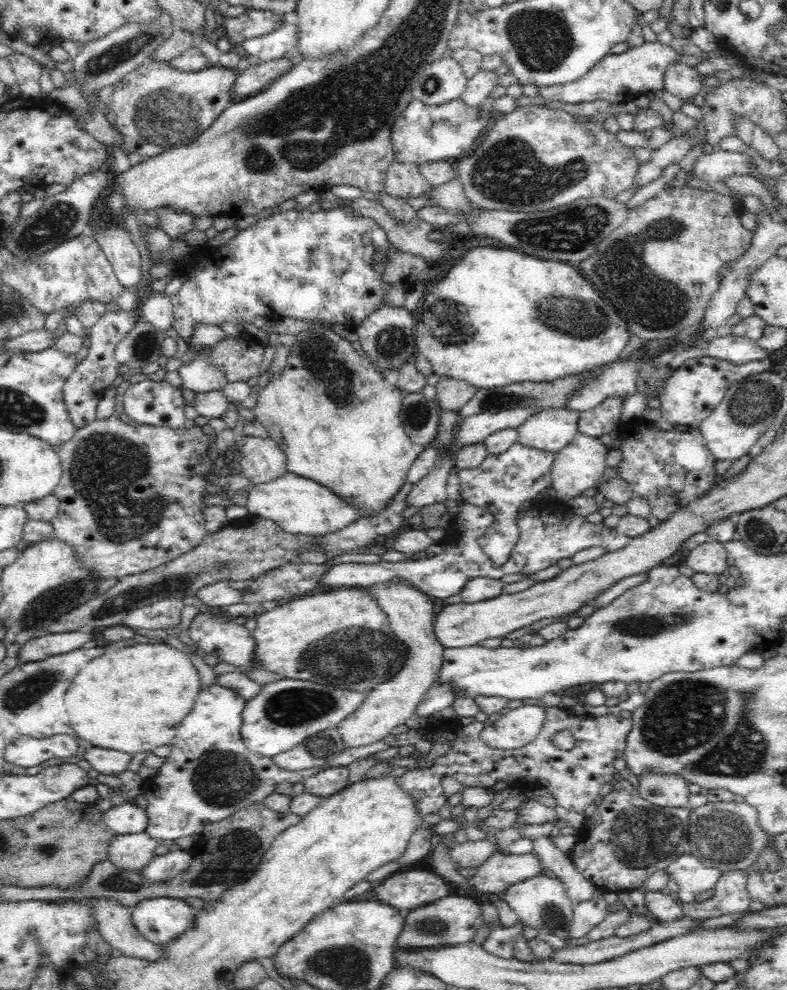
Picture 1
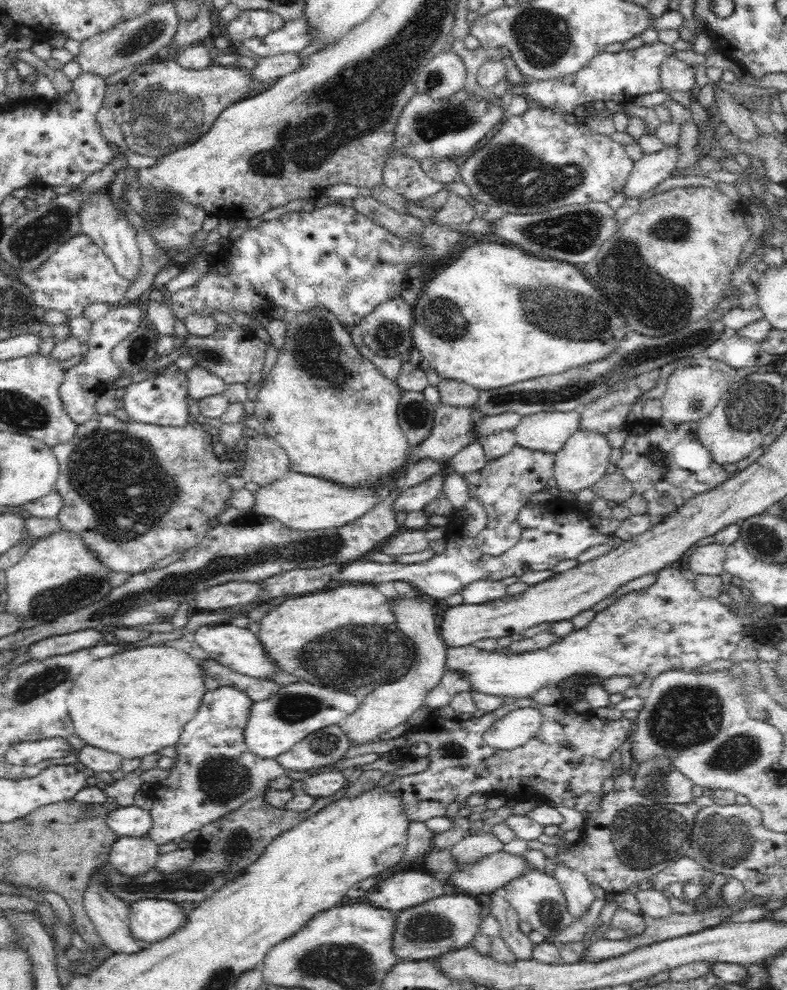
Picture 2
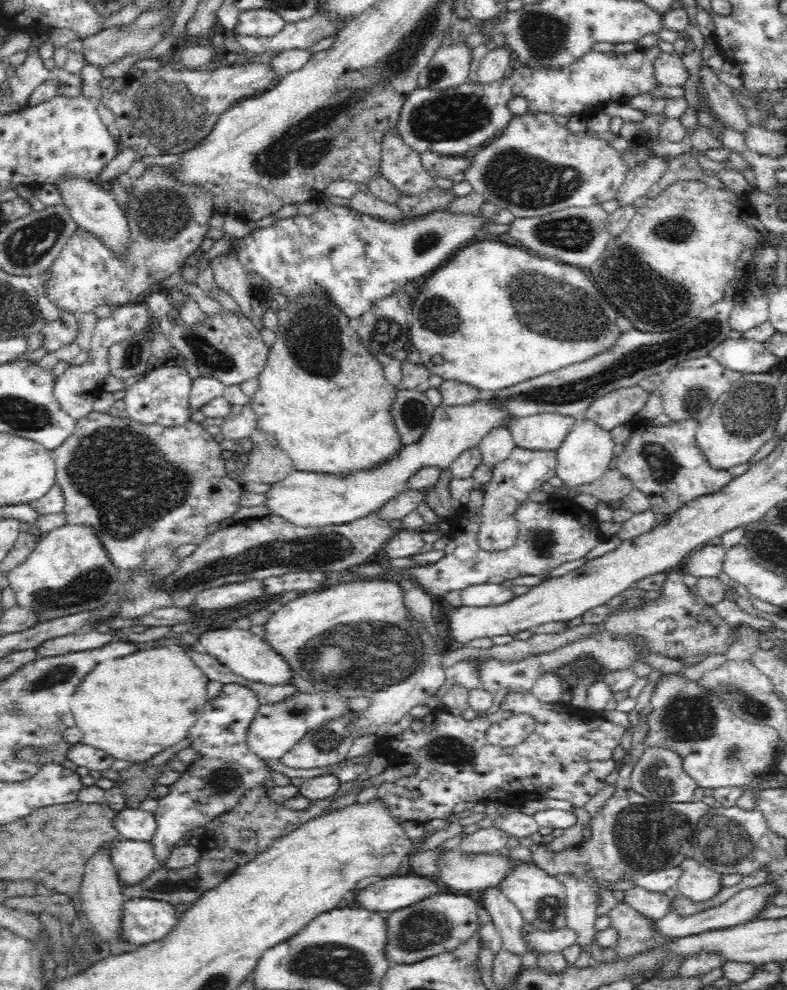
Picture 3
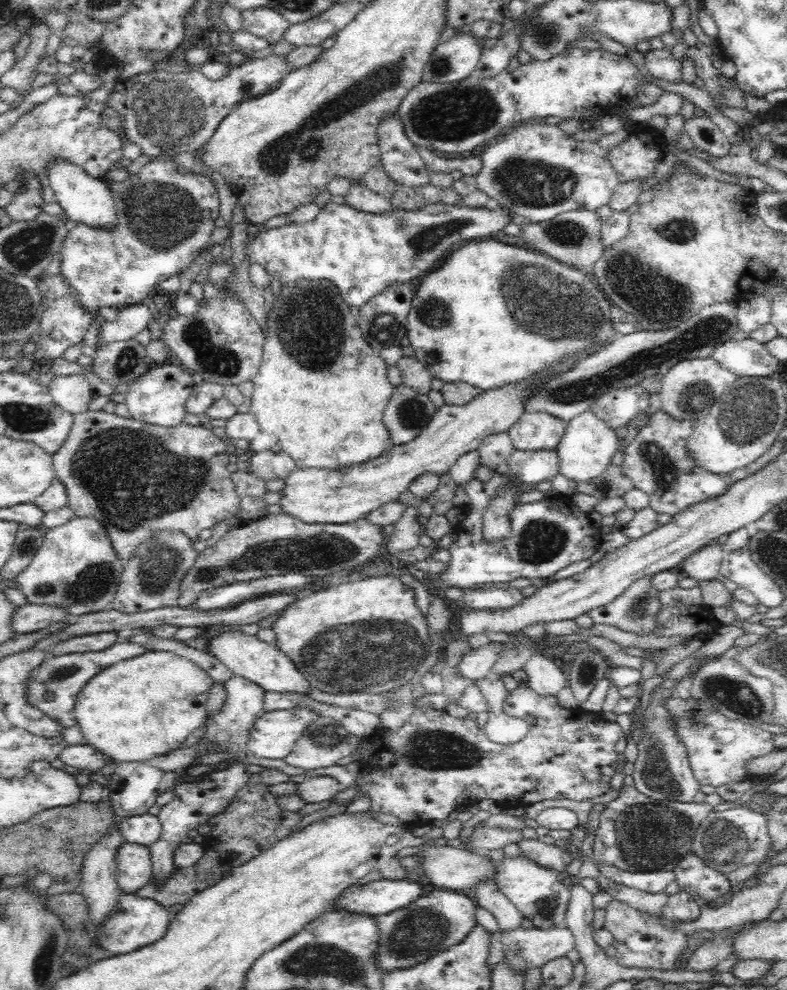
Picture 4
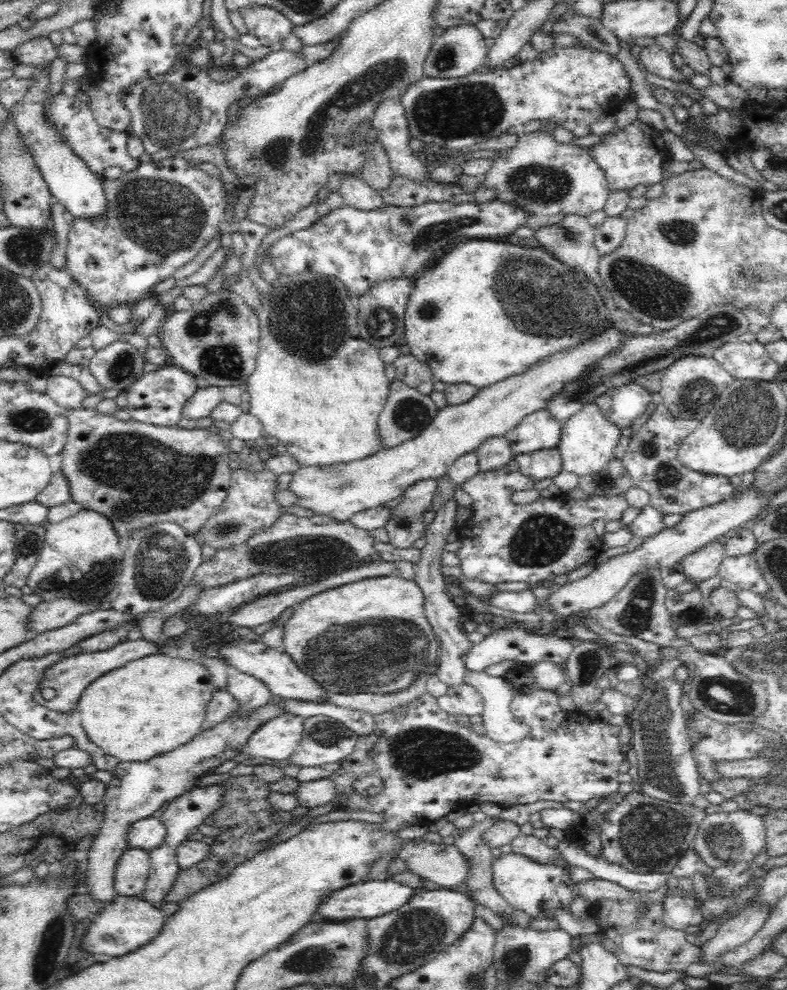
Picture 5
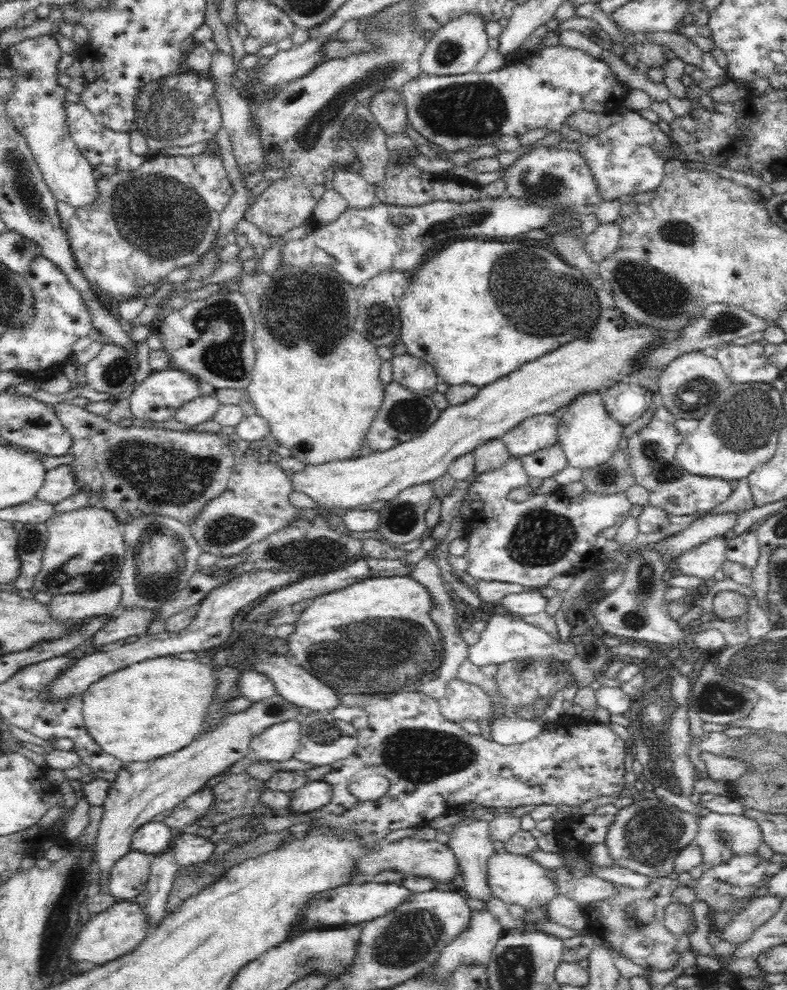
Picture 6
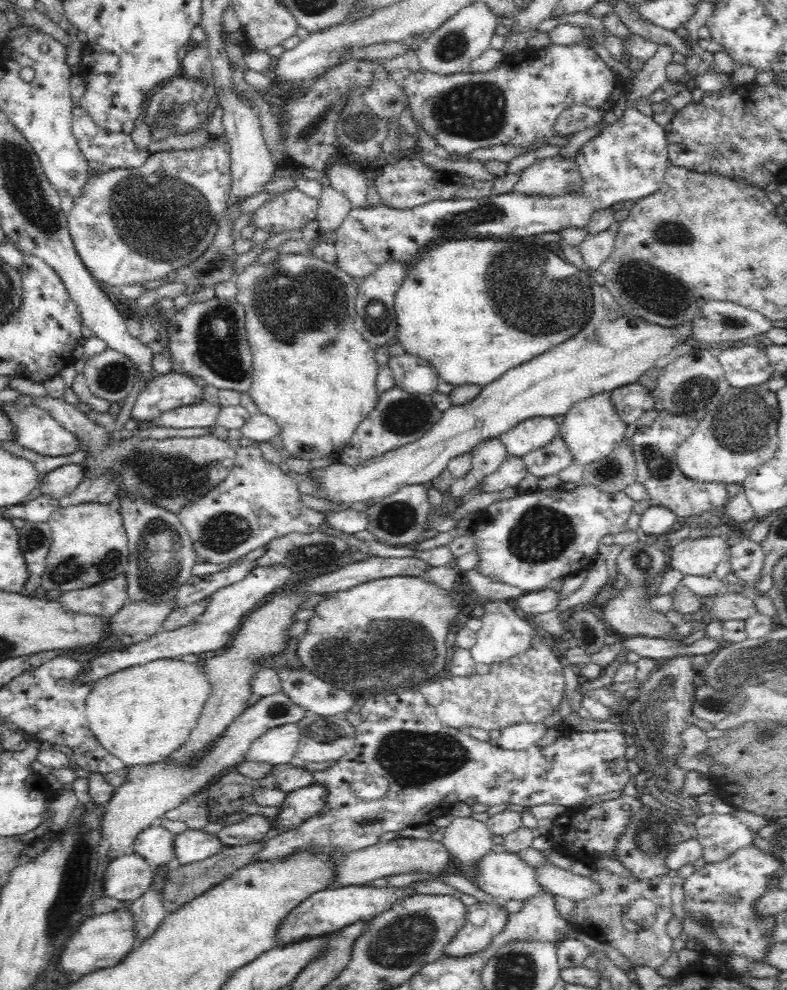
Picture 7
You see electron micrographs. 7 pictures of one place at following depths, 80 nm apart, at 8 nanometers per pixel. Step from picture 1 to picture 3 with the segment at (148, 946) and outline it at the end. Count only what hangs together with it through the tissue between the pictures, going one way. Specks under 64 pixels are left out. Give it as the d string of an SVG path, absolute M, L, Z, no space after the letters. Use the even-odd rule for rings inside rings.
M111 848L98 852L98 854L86 864L86 875L84 875L84 880L82 880L80 895L84 908L83 913L93 926L93 930L109 945L112 955L120 955L133 949L133 947L128 946L127 942L121 937L122 911L124 909L125 899L121 894L119 876L109 858L110 851Z

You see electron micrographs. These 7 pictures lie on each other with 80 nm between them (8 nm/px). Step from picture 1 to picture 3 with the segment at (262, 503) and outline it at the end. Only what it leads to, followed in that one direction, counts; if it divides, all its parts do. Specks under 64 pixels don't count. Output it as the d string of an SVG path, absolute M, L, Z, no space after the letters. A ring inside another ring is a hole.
M476 400L472 404L460 406L446 406L441 403L435 408L432 422L420 440L404 445L396 456L390 457L384 464L379 464L368 472L354 472L346 478L293 469L289 476L270 485L270 489L264 493L264 506L270 513L304 528L348 524L368 516L372 510L378 510L387 500L406 489L408 480L420 468L449 468L461 452L466 448L479 446L481 438L494 428L502 427L510 416L506 410L499 410L496 404L488 400Z

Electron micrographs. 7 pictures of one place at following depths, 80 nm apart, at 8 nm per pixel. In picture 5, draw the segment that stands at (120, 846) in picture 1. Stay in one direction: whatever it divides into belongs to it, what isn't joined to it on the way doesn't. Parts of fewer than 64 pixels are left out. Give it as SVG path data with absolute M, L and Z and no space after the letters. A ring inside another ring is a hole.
M127 846L115 869L114 889L117 895L140 896L148 882L150 866L148 851Z

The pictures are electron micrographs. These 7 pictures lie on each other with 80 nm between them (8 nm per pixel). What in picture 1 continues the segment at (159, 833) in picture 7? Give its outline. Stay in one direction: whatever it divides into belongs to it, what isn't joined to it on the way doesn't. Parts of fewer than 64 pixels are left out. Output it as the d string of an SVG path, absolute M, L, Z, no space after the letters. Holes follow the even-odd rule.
M130 801L114 805L102 814L103 824L115 835L142 833L149 824L147 811Z

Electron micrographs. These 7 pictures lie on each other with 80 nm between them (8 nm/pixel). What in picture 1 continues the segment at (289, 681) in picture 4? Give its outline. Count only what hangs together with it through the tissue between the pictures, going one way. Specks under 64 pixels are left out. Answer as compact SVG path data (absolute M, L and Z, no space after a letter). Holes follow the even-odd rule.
M202 607L201 611L192 620L188 634L203 652L217 656L221 662L229 662L242 668L242 670L255 670L254 663L254 638L252 633L242 624L236 624L234 618L224 610L213 610L212 608Z

